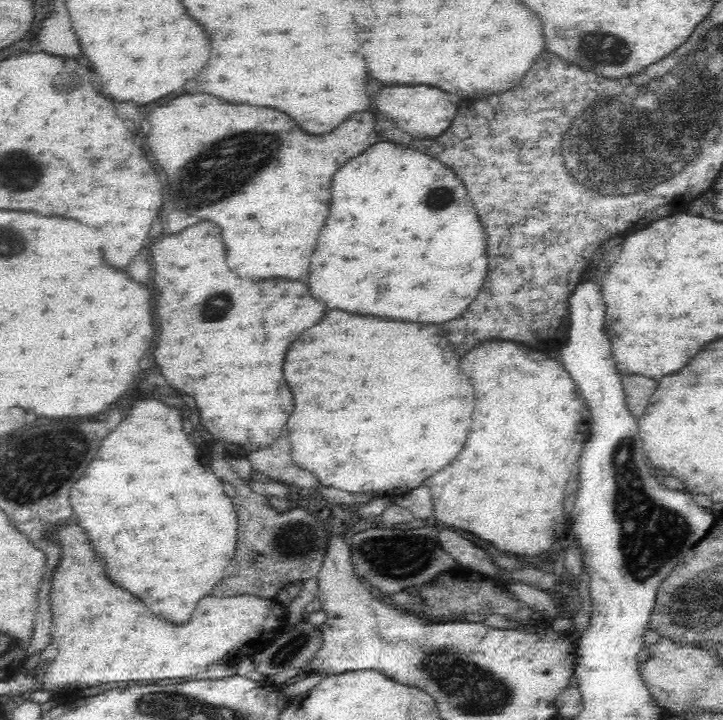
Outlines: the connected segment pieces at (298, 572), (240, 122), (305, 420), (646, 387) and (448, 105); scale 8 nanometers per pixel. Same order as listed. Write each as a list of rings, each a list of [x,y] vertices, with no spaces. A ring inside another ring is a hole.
[[[216,442],[214,448],[210,448],[210,462],[212,462],[212,470],[214,470],[215,475],[221,479],[222,483],[228,482],[236,488],[235,497],[232,497],[231,501],[235,507],[238,523],[237,547],[236,556],[234,556],[232,564],[228,566],[228,570],[224,574],[224,580],[218,582],[218,586],[212,590],[212,596],[222,598],[222,596],[254,594],[254,596],[260,596],[260,598],[274,598],[280,588],[284,588],[284,586],[296,582],[296,580],[303,581],[314,578],[323,561],[327,543],[325,532],[328,527],[324,526],[324,522],[318,522],[316,515],[309,513],[306,509],[291,508],[288,512],[276,512],[269,505],[268,497],[256,494],[249,485],[240,480],[230,470],[226,456],[224,448],[218,442]]]
[[[206,94],[180,96],[148,116],[148,146],[154,160],[166,170],[172,202],[180,212],[208,220],[222,230],[226,266],[238,278],[248,280],[300,280],[308,274],[310,256],[330,210],[330,182],[336,170],[376,142],[370,112],[360,112],[324,136],[304,134],[286,114],[252,108],[222,106]]]
[[[342,310],[326,312],[320,324],[306,330],[290,346],[284,362],[284,376],[294,396],[294,412],[286,424],[294,462],[314,472],[323,485],[352,494],[371,492],[381,496],[394,486],[418,488],[428,476],[448,466],[466,442],[474,412],[474,392],[458,368],[450,342],[434,324],[382,320]],[[434,376],[450,376],[440,380],[442,392],[448,392],[448,402],[434,392],[434,382],[438,390]]]
[[[621,375],[621,383],[626,393],[627,409],[635,418],[642,418],[650,396],[656,390],[656,382],[652,378],[644,376],[624,376]]]
[[[392,86],[382,88],[378,96],[374,98],[374,104],[378,112],[382,112],[388,120],[394,120],[398,128],[402,128],[406,134],[414,138],[434,138],[442,134],[456,116],[458,110],[458,96],[446,94],[432,86]]]

